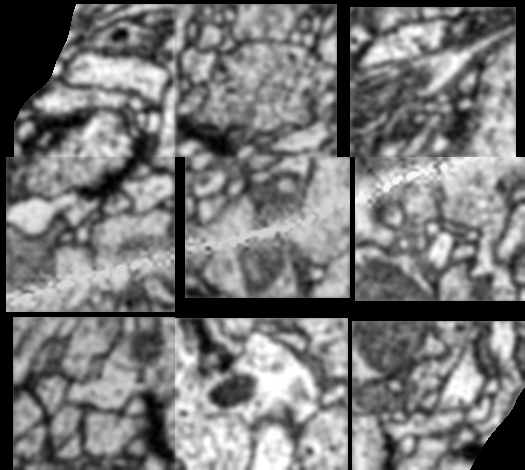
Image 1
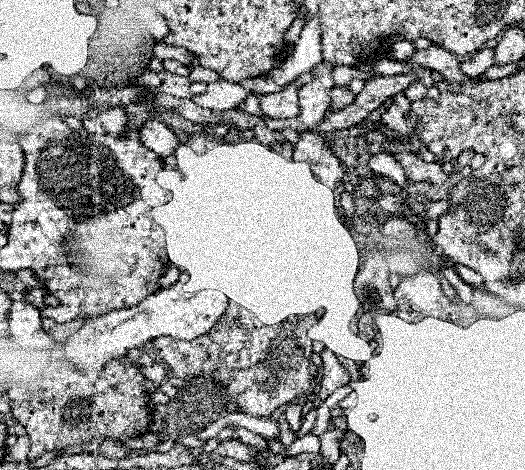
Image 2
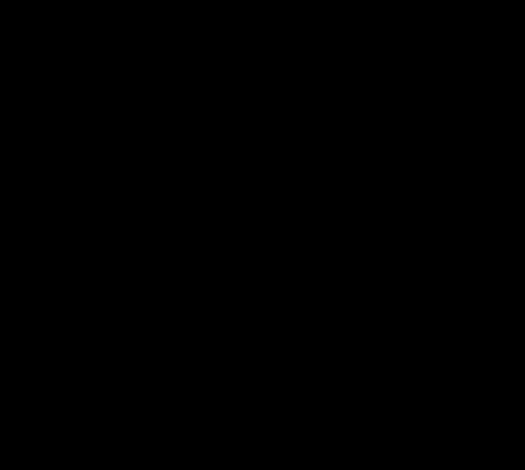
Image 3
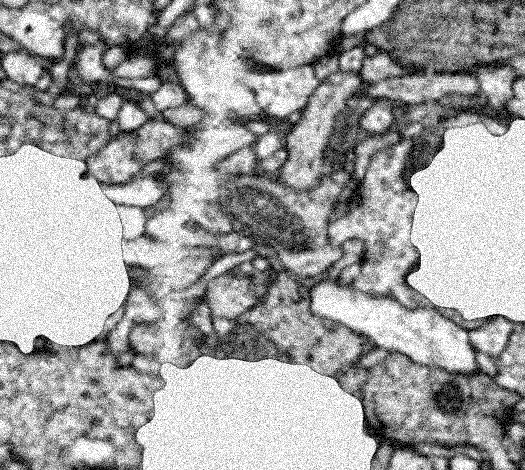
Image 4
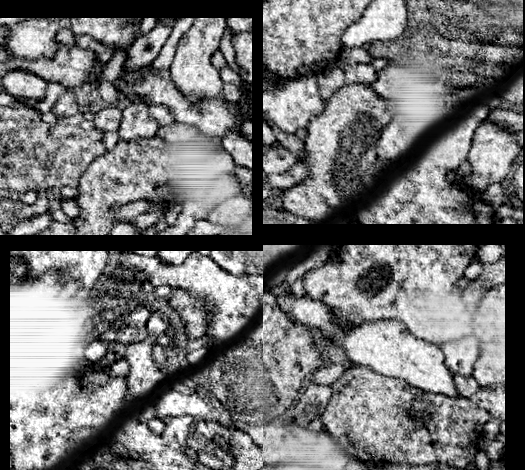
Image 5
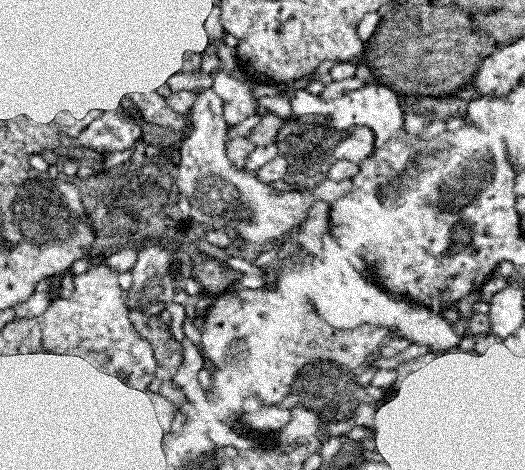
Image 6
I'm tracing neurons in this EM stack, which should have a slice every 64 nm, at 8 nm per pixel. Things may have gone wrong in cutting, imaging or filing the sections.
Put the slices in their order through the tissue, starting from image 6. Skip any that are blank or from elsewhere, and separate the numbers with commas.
6, 2, 4, 5, 1

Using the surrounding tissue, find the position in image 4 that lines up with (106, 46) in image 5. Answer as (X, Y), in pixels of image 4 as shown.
(109, 33)

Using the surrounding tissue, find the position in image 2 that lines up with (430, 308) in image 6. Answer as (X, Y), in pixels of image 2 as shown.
(100, 313)

